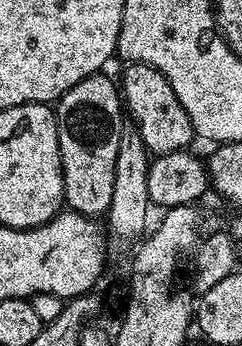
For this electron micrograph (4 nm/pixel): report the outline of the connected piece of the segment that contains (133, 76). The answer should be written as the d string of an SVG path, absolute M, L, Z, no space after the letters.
M129 62L124 65L125 73L119 76L119 92L123 97L124 107L133 117L132 123L138 128L143 142L150 153L162 156L168 152L180 152L188 149L195 133L191 126L191 118L187 118L187 110L183 110L183 102L175 98L175 90L171 90L171 82L159 70L146 64Z

